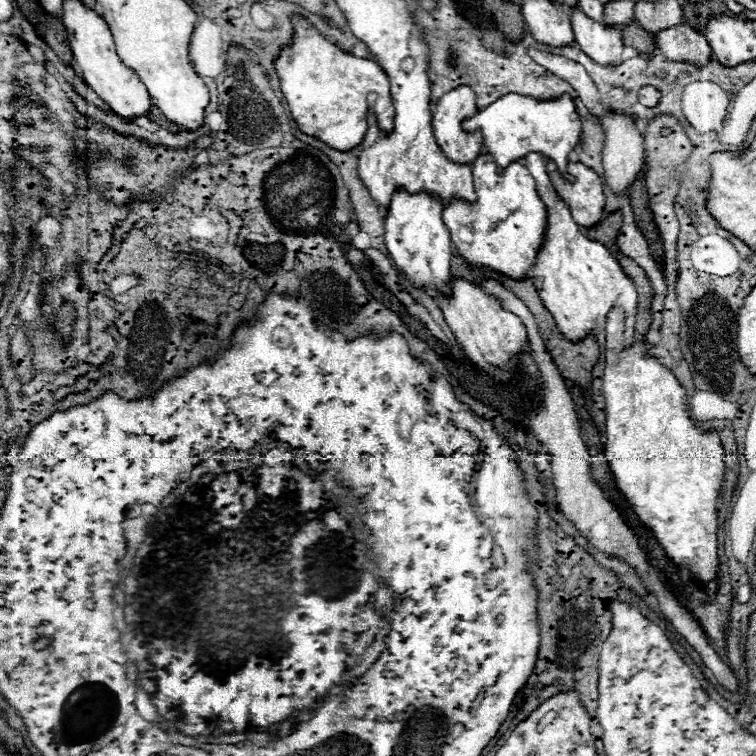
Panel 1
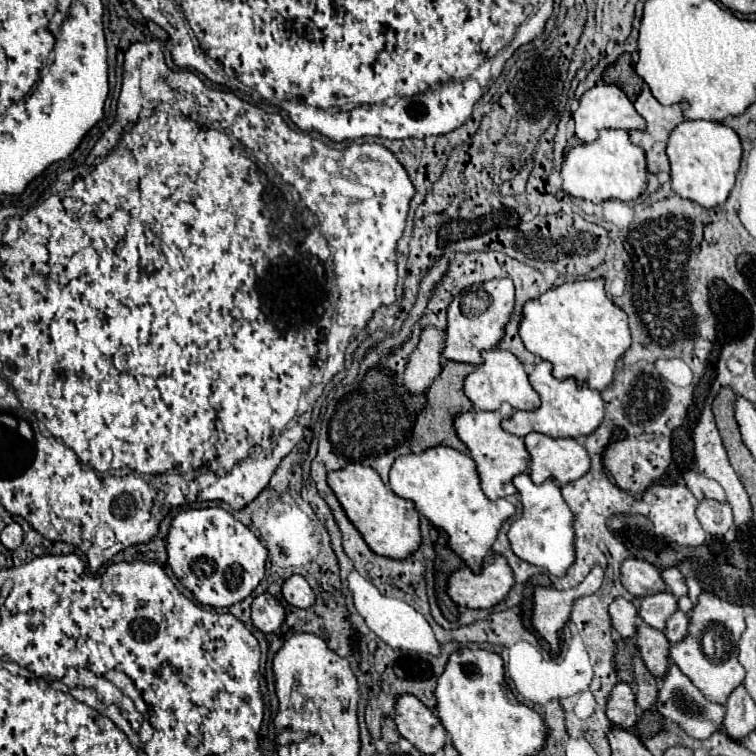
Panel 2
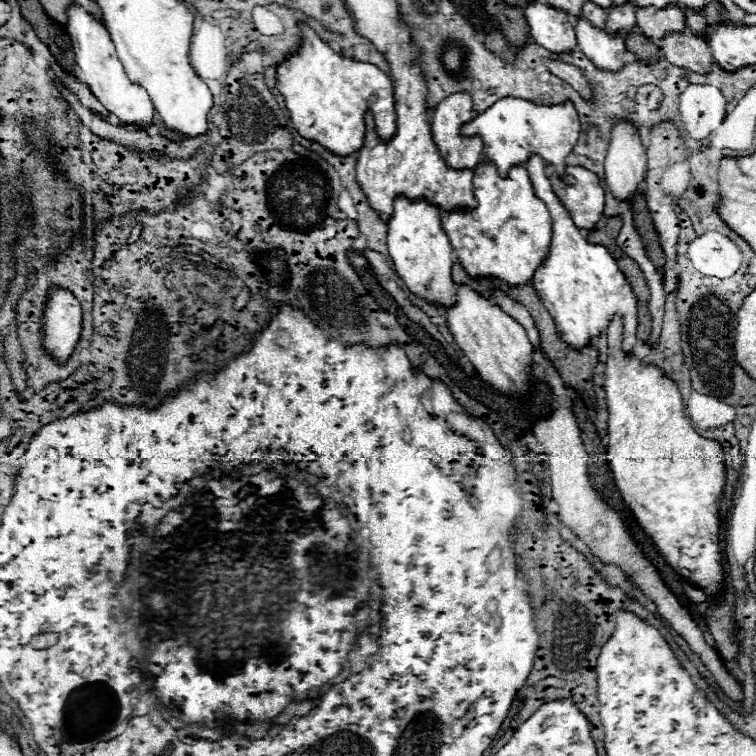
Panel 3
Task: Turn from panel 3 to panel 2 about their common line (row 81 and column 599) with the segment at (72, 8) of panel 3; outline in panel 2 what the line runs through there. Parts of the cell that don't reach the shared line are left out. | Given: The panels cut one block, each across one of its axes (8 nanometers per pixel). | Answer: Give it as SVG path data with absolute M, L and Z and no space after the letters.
M598 82L594 88L582 94L580 106L574 112L574 132L582 142L594 142L598 138L598 130L602 128L622 128L622 130L634 130L644 128L644 118L636 112L634 104L626 98L626 94L614 86Z

